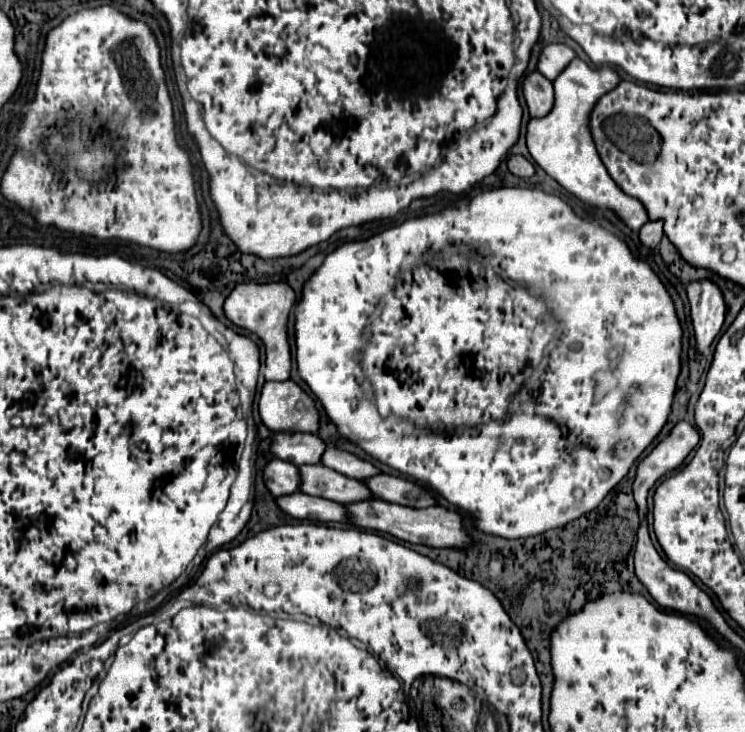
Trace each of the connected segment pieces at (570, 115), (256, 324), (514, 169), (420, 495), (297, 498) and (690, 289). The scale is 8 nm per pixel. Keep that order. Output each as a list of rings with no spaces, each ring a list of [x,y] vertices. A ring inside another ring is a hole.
[[[575,58],[571,64],[555,78],[555,104],[551,112],[543,118],[531,118],[527,124],[527,148],[533,160],[551,176],[555,178],[567,192],[577,196],[583,202],[589,202],[599,208],[611,208],[617,210],[617,216],[633,230],[639,230],[643,222],[647,222],[647,210],[643,204],[631,196],[627,196],[607,174],[591,132],[587,128],[589,122],[589,112],[593,110],[595,102],[607,94],[607,90],[613,90],[619,84],[619,74],[609,68],[591,68],[587,62]]]
[[[271,282],[271,284],[237,284],[231,294],[227,296],[223,304],[225,316],[237,326],[251,334],[255,334],[263,346],[265,346],[265,364],[261,366],[261,372],[265,380],[287,380],[291,372],[291,352],[287,342],[287,320],[291,306],[295,302],[295,292],[291,286],[283,282]]]
[[[519,154],[509,156],[509,160],[507,160],[507,168],[509,168],[511,174],[521,176],[521,178],[529,178],[529,176],[533,176],[533,172],[535,172],[533,164],[531,164],[525,156],[519,156]]]
[[[375,474],[371,478],[365,478],[363,484],[371,490],[375,498],[383,498],[387,502],[397,502],[397,504],[413,506],[413,508],[435,506],[435,496],[431,490],[421,488],[419,484],[405,478]]]
[[[293,492],[293,494],[285,494],[275,498],[277,506],[299,520],[313,520],[313,522],[329,522],[329,520],[337,520],[337,522],[347,522],[345,512],[343,512],[343,504],[325,500],[325,498],[317,498],[317,496],[309,496],[303,492]]]
[[[695,280],[687,284],[687,296],[691,304],[691,320],[697,338],[697,350],[703,352],[711,346],[715,336],[719,334],[725,320],[725,298],[721,288],[709,280]]]

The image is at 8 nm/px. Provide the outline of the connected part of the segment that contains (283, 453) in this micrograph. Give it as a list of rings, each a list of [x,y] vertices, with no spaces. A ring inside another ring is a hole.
[[[273,432],[271,454],[291,462],[295,466],[301,464],[317,464],[319,456],[325,452],[325,442],[309,432]]]

